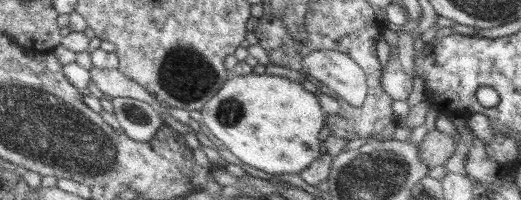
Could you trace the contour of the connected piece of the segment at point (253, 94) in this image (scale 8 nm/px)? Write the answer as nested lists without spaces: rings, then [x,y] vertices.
[[[234,75],[222,90],[204,107],[204,125],[222,143],[224,151],[232,152],[240,162],[268,174],[300,174],[320,158],[321,140],[325,134],[326,113],[318,103],[318,94],[304,89],[302,83],[275,75]]]

